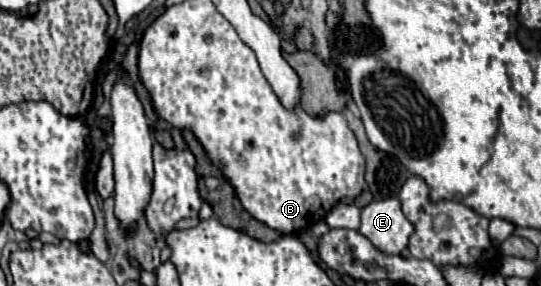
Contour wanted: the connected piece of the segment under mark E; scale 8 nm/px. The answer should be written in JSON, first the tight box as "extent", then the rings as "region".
{"extent":[359,197,413,255],"region":[[[397,197],[371,201],[361,209],[359,233],[367,237],[381,253],[399,255],[413,233],[413,225],[401,211]]]}

